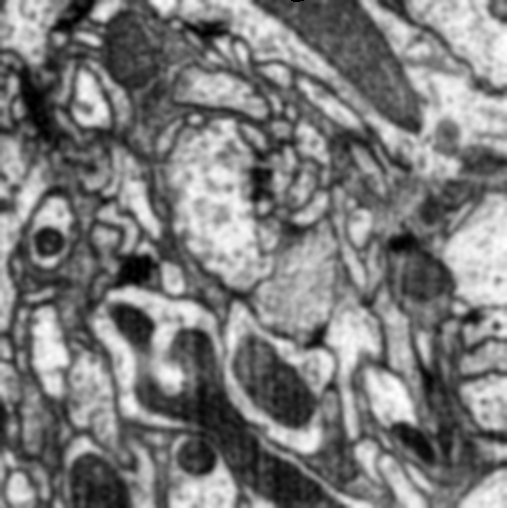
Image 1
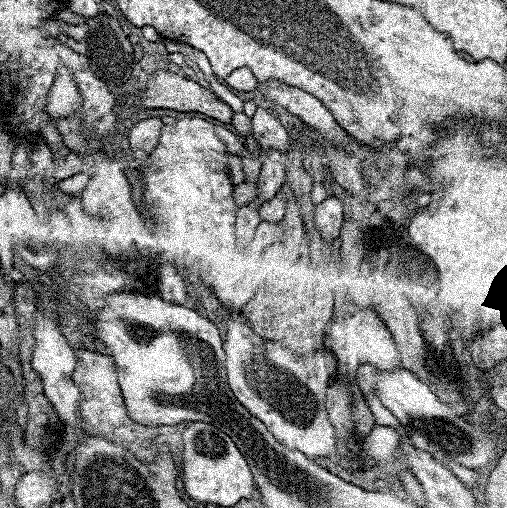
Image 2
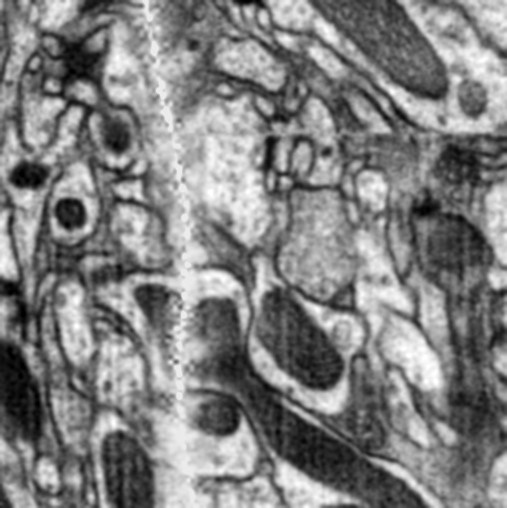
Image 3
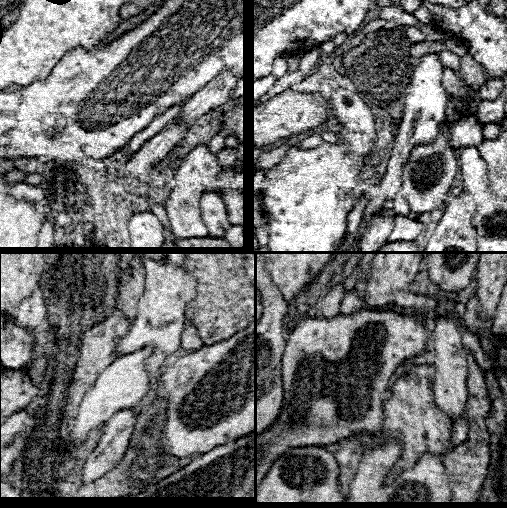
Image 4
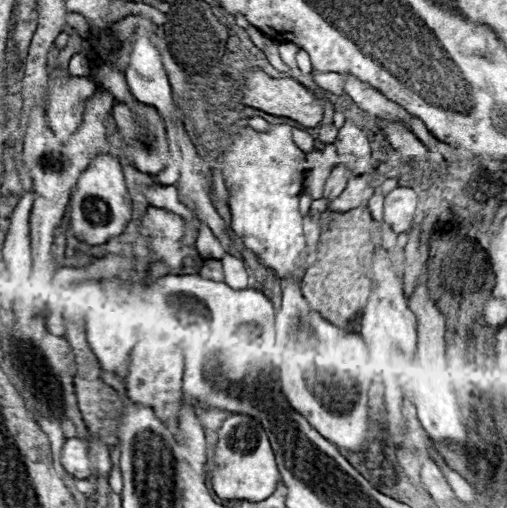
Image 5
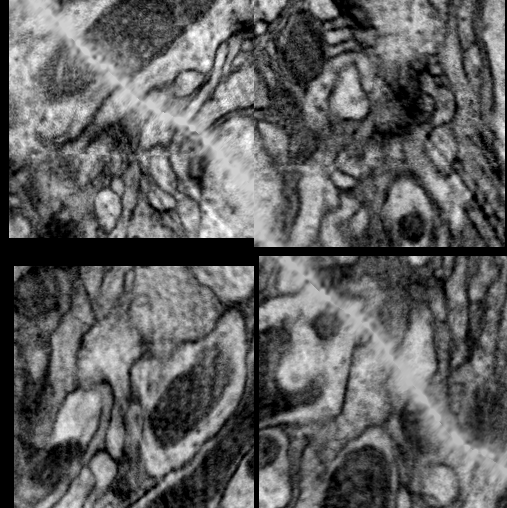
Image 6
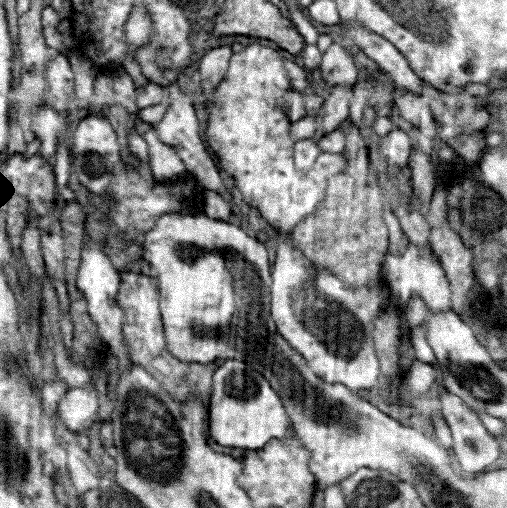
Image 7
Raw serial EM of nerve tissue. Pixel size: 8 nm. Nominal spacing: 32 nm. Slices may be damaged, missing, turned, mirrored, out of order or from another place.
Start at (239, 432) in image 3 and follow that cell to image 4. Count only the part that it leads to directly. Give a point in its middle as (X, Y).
(298, 497)

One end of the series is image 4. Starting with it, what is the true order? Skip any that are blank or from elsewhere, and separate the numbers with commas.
4, 3, 5, 1, 6, 2, 7

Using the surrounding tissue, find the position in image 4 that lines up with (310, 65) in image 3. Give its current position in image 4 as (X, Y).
(216, 110)

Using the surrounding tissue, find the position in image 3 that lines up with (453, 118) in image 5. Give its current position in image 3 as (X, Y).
(423, 99)

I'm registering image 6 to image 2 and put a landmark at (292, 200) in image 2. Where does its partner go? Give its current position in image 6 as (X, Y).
(141, 190)

